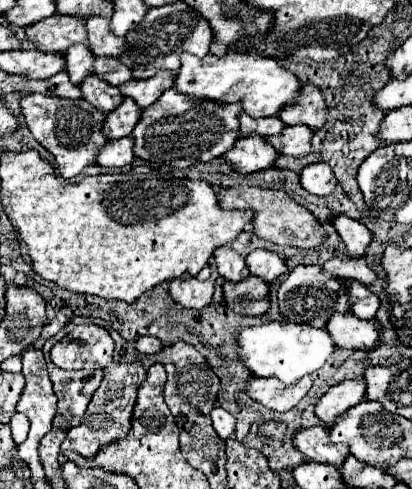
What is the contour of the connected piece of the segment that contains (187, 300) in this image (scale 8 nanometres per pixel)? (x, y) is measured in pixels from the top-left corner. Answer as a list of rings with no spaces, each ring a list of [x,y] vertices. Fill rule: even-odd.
[[[183,274],[169,284],[171,298],[185,306],[185,308],[205,308],[213,298],[213,282],[211,280],[197,280],[191,274]]]

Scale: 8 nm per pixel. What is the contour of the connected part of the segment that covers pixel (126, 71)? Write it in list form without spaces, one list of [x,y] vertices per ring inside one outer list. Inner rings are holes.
[[[113,56],[95,58],[95,74],[105,78],[107,82],[113,82],[113,86],[133,80],[133,70],[125,66],[119,58],[113,58]]]

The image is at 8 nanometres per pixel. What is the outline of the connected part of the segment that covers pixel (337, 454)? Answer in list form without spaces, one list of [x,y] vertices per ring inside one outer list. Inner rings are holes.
[[[323,426],[299,430],[293,438],[293,444],[307,460],[331,464],[335,468],[343,466],[345,458],[349,456],[349,446],[347,444],[333,444],[329,440],[327,428],[323,428]]]

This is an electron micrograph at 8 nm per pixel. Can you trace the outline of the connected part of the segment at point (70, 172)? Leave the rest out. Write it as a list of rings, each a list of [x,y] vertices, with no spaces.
[[[27,94],[21,100],[21,112],[25,116],[27,128],[37,138],[41,146],[45,146],[57,160],[59,174],[63,178],[73,178],[81,174],[87,166],[95,164],[99,150],[107,144],[107,136],[103,134],[105,112],[91,106],[91,102],[69,100],[59,96],[45,96],[45,94]]]

